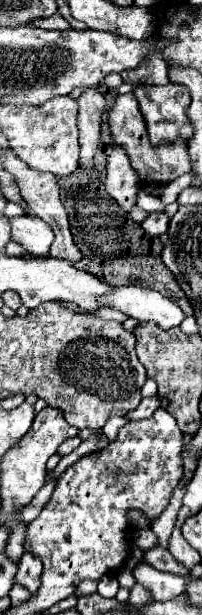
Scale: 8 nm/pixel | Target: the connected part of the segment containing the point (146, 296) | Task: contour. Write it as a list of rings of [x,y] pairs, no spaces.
[[[134,284],[112,288],[110,296],[106,296],[106,306],[136,318],[138,322],[154,322],[160,328],[180,326],[184,318],[184,312],[176,302],[152,288]]]

